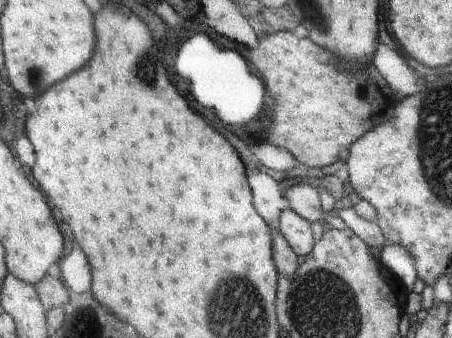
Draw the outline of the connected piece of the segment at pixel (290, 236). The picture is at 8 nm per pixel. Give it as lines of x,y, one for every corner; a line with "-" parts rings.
288,208
281,213
278,223
280,233
287,239
297,257
306,257
315,244
312,228
303,217

